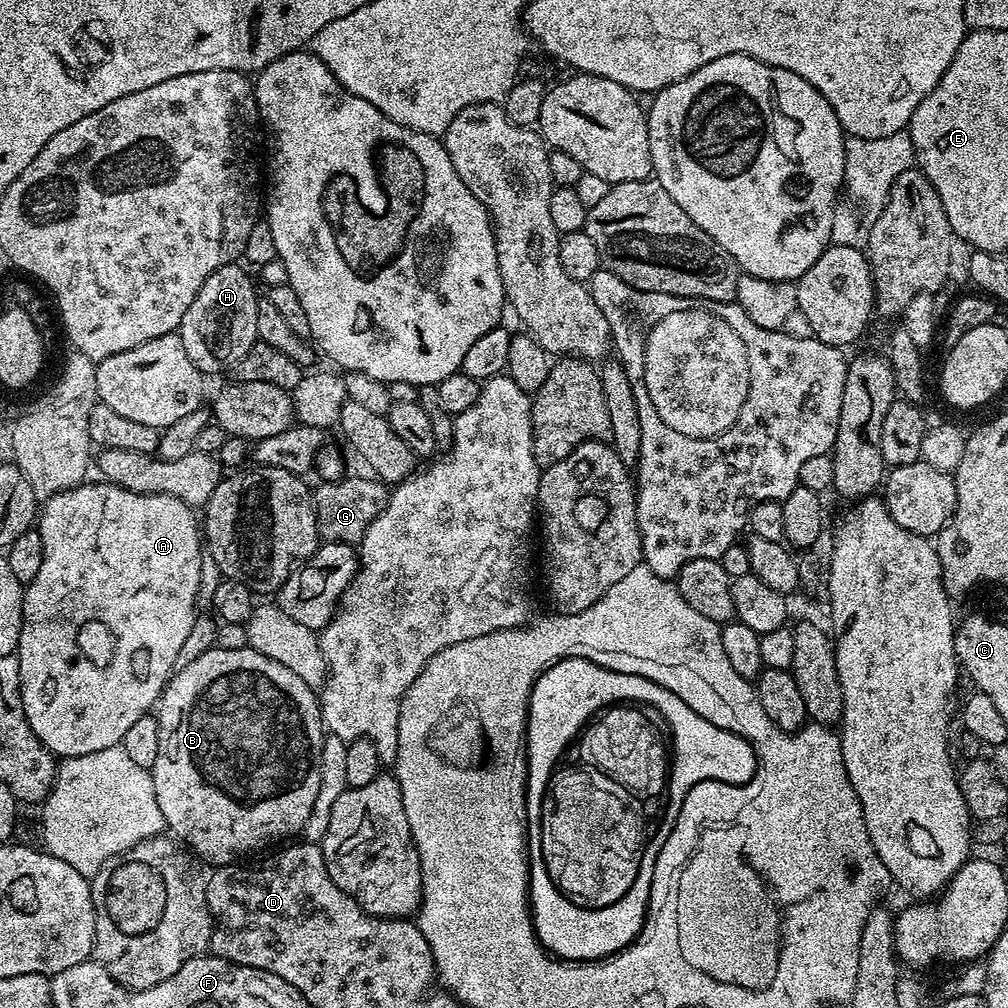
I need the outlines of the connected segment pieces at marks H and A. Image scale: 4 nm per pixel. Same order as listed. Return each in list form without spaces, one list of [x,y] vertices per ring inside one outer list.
[[[233,262],[214,270],[214,274],[210,274],[210,278],[202,282],[198,298],[190,302],[190,310],[186,310],[180,323],[178,335],[182,346],[186,346],[190,362],[194,362],[194,366],[198,366],[202,374],[230,369],[258,340],[255,330],[258,295],[256,296],[251,278],[240,266]]]
[[[81,482],[64,492],[56,492],[43,501],[38,512],[38,531],[42,538],[42,566],[38,574],[27,584],[22,602],[22,630],[18,659],[20,661],[20,697],[24,703],[26,722],[30,722],[30,730],[44,743],[53,756],[92,754],[94,751],[106,750],[119,745],[124,739],[126,730],[138,722],[138,718],[149,715],[157,707],[164,687],[172,678],[177,667],[178,650],[182,650],[182,642],[190,634],[190,626],[194,626],[198,615],[199,576],[202,574],[202,528],[193,505],[182,502],[166,494],[148,494],[131,492],[119,488],[117,484],[99,482],[88,484]]]

